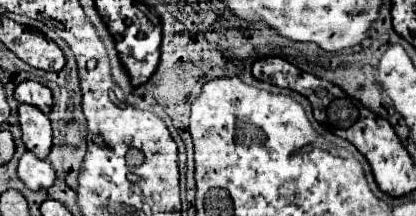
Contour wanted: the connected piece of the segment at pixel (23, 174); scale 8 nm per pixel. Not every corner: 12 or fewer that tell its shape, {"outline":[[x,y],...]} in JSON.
{"outline":[[31,151],[19,159],[17,175],[33,191],[55,183],[55,169]]}

